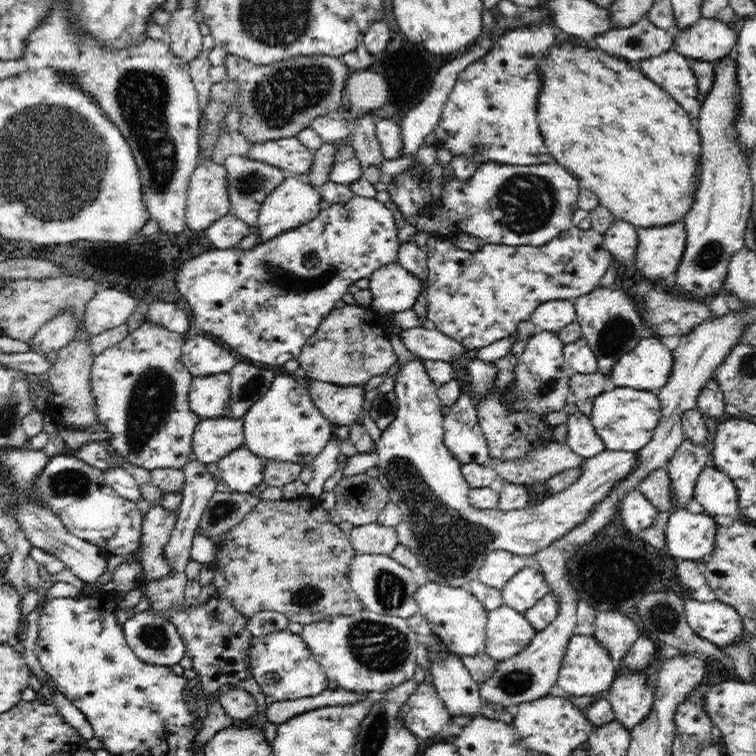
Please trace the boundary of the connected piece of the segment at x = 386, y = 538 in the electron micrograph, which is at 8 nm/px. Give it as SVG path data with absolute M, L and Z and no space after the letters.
M378 522L355 526L348 533L352 546L358 554L390 555L399 543L395 527L384 526Z

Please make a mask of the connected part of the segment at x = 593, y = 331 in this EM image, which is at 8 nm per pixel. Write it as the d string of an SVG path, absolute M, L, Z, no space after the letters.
M598 287L589 294L574 300L576 321L581 326L583 338L596 355L599 372L608 375L621 356L629 353L645 335L644 320L638 314L636 302L622 290L612 287Z

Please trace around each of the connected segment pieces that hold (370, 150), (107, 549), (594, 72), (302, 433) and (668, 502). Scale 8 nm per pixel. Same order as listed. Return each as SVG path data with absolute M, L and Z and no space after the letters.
M369 115L358 119L353 135L350 135L351 144L355 148L356 157L363 168L366 166L380 166L384 162L382 147L376 135L375 117Z
M70 454L50 458L44 466L44 470L34 480L28 497L32 497L36 503L40 503L44 507L50 507L54 513L58 513L62 517L62 524L66 526L68 533L96 545L106 556L130 554L140 546L143 518L137 503L122 498L111 486L108 486L104 471L90 466L90 464L86 464Z
M593 42L578 46L578 48L571 44L554 46L544 54L544 57L538 59L537 68L539 68L539 73L543 78L541 93L537 98L537 121L540 132L548 147L548 152L556 162L577 179L579 187L590 190L599 199L599 205L612 211L614 218L628 222L636 228L668 226L668 224L676 224L676 222L682 221L684 215L694 204L696 192L698 192L702 160L700 135L696 127L692 125L690 115L682 108L682 105L676 102L676 99L672 98L661 86L652 82L652 79L648 79L635 63L606 52L595 46Z
M292 375L274 377L268 392L243 416L245 444L252 453L269 461L311 463L332 436L330 421L314 405L305 382Z
M665 468L650 471L635 489L641 492L659 511L674 512L676 510L671 480Z

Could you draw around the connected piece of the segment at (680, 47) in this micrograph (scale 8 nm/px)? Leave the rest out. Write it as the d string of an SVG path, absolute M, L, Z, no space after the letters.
M700 18L694 26L673 33L673 50L688 59L716 62L730 54L736 44L736 32L719 19Z

